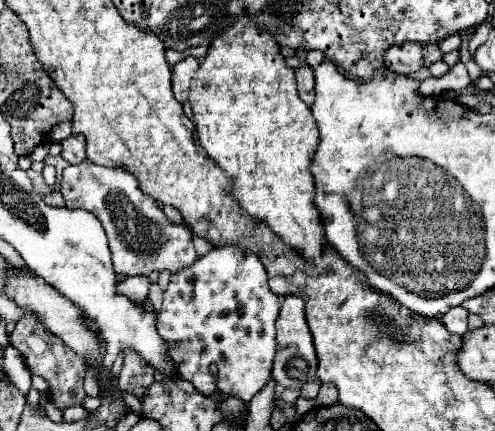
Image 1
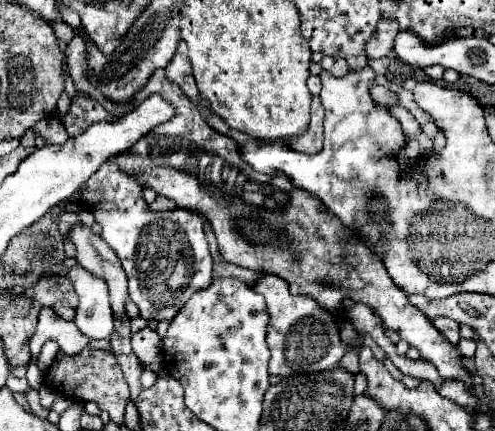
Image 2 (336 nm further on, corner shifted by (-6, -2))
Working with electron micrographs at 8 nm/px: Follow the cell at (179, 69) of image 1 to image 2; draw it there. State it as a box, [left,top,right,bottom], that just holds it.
[166,41,198,99]

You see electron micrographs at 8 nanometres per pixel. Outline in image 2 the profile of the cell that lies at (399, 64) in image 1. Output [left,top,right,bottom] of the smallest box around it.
[366,21,398,59]

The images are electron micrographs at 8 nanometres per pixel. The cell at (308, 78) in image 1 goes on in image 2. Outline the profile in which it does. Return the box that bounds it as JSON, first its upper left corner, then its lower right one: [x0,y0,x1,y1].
[290,97,324,153]

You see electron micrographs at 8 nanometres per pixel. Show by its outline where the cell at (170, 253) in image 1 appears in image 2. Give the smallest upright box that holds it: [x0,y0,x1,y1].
[70,159,212,319]

